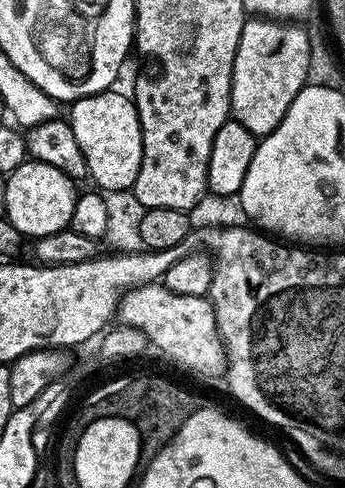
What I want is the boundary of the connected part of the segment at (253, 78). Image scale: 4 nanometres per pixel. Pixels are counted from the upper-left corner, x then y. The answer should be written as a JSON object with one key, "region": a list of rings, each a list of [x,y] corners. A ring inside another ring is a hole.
{"region":[[[251,17],[243,24],[231,74],[231,115],[234,122],[256,137],[269,134],[285,117],[289,105],[304,87],[311,47],[302,26],[291,21]]]}

